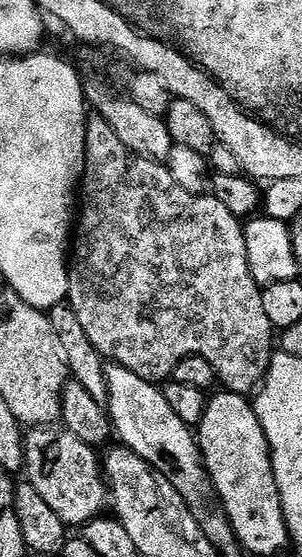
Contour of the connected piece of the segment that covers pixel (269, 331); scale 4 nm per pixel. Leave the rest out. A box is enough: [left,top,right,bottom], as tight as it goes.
[68,115,275,396]

